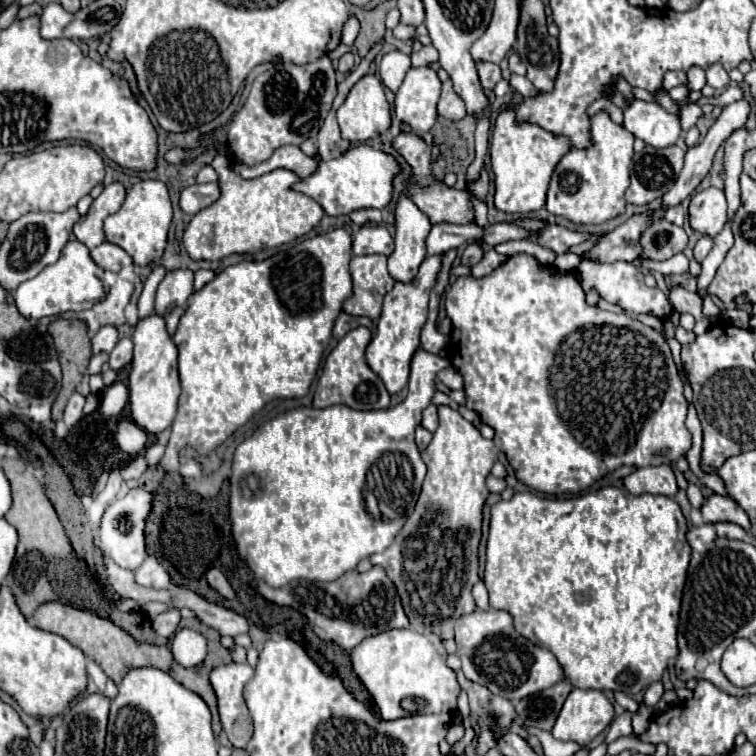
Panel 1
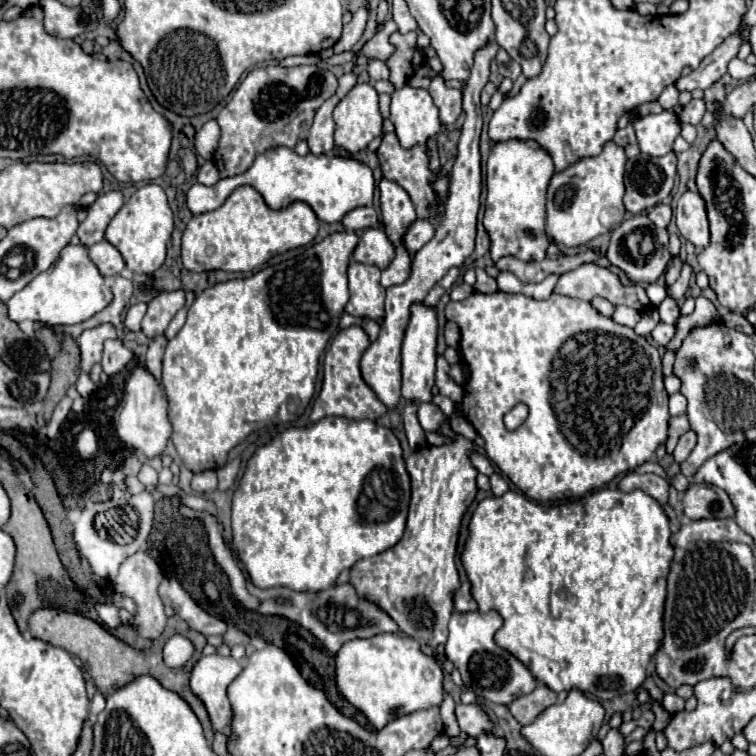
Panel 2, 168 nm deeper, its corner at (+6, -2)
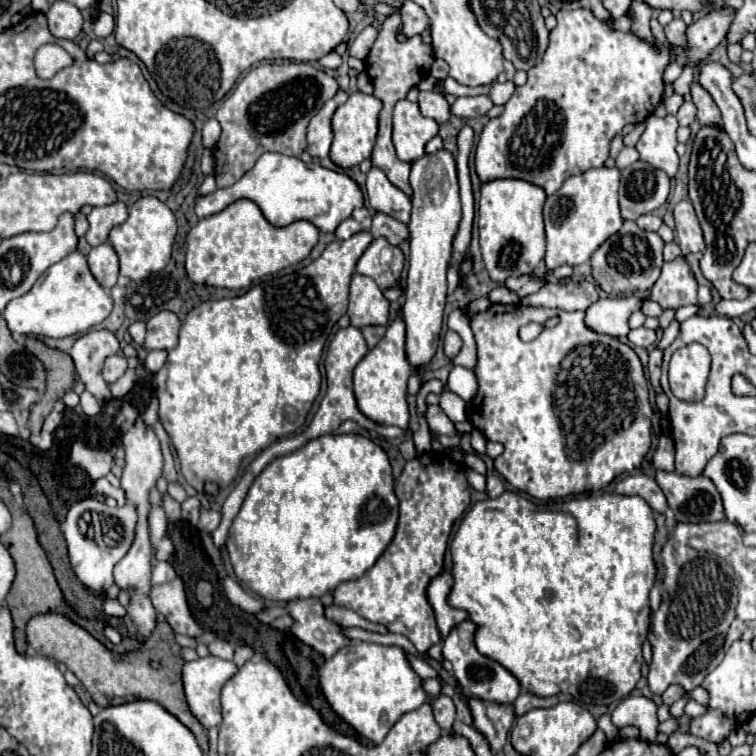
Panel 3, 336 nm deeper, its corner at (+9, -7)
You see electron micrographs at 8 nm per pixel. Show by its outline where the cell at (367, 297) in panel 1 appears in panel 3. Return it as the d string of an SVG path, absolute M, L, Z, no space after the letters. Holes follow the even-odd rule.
M353 275L347 315L357 329L389 323L389 301L371 277Z

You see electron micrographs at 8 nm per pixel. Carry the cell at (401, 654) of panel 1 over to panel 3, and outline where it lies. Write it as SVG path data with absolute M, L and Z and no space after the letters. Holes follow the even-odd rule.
M355 641L325 661L317 675L321 693L331 709L373 743L381 743L401 715L419 709L427 701L427 693L421 687L421 677L411 669L401 647Z

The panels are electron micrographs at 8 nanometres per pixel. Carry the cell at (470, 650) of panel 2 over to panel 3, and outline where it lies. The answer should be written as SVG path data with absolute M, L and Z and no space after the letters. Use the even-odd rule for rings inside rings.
M463 621L459 623L443 641L443 657L449 659L453 663L453 673L455 677L459 679L463 691L469 691L473 697L479 697L483 701L495 701L495 703L503 703L503 705L511 705L519 691L521 691L521 685L519 681L503 667L499 665L497 661L481 655L477 649L475 649L475 643L473 643L473 635L475 635L475 625L471 621Z

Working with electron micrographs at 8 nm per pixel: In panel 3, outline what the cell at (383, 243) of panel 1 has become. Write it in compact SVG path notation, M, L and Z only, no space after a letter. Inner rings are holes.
M385 237L375 239L357 263L357 273L371 277L381 291L401 287L401 271L405 257L399 247L391 245Z

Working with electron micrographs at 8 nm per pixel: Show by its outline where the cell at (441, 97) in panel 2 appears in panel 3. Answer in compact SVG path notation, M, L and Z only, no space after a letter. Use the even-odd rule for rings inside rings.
M421 91L419 93L419 111L423 117L431 117L437 123L445 123L451 113L449 113L449 103L445 101L445 97L437 91Z

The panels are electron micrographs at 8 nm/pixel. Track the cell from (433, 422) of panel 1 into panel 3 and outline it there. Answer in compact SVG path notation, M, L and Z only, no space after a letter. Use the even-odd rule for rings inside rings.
M429 405L429 409L427 409L427 423L429 423L429 429L433 433L457 435L453 423L449 421L449 417L443 413L443 409L439 405Z

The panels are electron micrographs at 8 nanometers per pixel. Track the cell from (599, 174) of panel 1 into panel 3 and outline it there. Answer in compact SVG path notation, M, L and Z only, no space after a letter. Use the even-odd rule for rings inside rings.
M599 167L599 169L589 169L577 177L569 177L555 195L547 197L543 207L545 239L547 239L547 251L545 251L547 269L553 271L559 265L575 267L589 261L589 257L611 235L615 235L621 229L623 219L619 213L617 189L619 189L619 169Z

